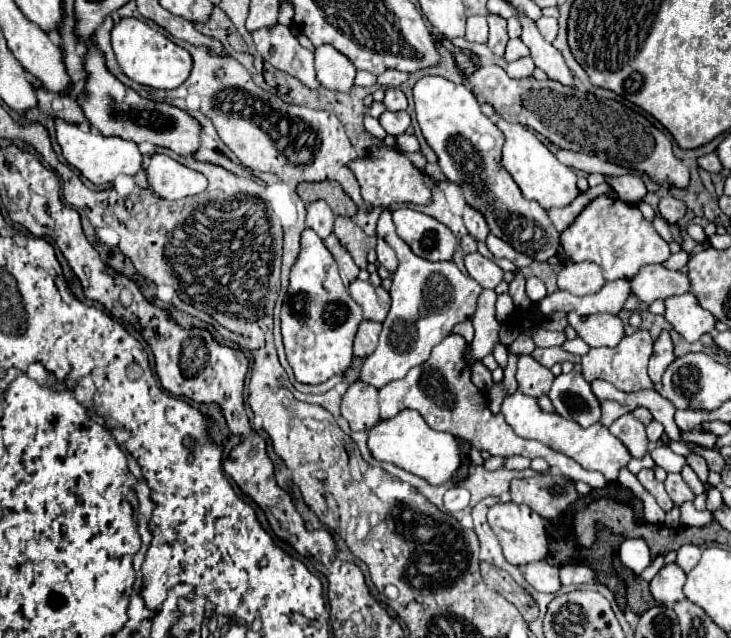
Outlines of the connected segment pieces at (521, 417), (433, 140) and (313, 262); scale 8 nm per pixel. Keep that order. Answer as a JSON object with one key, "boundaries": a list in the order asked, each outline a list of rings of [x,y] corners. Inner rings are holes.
{"boundaries":[[[[517,391],[515,395],[509,395],[503,401],[501,413],[505,415],[505,421],[513,427],[513,431],[519,437],[537,439],[537,441],[549,445],[551,449],[555,449],[559,453],[565,453],[567,457],[575,459],[583,469],[603,473],[609,483],[617,481],[619,471],[623,467],[627,467],[627,463],[631,461],[629,449],[617,437],[609,435],[609,429],[605,425],[595,423],[593,427],[583,429],[583,427],[577,427],[577,423],[567,421],[561,415],[557,415],[557,413],[541,413],[539,405],[537,405],[537,399],[535,397],[527,397],[521,391]]],[[[427,75],[415,83],[413,101],[421,133],[437,153],[441,171],[449,181],[461,183],[465,201],[483,213],[491,233],[535,261],[547,263],[549,257],[557,255],[559,231],[553,227],[545,209],[535,201],[527,201],[517,183],[513,183],[513,177],[501,167],[505,137],[497,125],[481,113],[471,87],[465,83],[457,85],[445,77]]],[[[305,229],[303,239],[301,239],[301,253],[297,257],[297,263],[293,265],[289,291],[281,307],[281,333],[283,333],[287,361],[293,367],[295,379],[299,383],[315,385],[315,383],[323,383],[331,379],[333,375],[343,375],[351,365],[353,339],[355,339],[355,333],[361,321],[363,321],[361,305],[357,305],[351,299],[347,287],[343,285],[333,255],[327,251],[327,247],[323,245],[323,241],[317,237],[313,229]]]]}

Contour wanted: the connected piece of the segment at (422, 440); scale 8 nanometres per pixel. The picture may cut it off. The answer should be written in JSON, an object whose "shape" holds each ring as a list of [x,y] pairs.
{"shape":[[[401,411],[393,419],[379,421],[371,431],[369,431],[369,441],[367,447],[377,461],[393,463],[421,479],[425,479],[431,485],[443,485],[451,481],[451,477],[457,473],[461,465],[459,457],[459,445],[453,435],[441,433],[431,429],[417,411]]]}

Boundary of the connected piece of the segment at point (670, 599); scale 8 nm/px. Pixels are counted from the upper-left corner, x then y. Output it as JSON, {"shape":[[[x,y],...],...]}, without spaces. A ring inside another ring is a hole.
{"shape":[[[677,563],[665,565],[649,583],[651,595],[661,601],[665,607],[671,607],[673,603],[685,599],[683,585],[685,585],[685,571]]]}

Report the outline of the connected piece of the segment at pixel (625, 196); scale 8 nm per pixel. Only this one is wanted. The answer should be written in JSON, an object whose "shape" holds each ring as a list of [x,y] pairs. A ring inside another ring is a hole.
{"shape":[[[623,175],[623,177],[605,177],[607,183],[613,185],[617,197],[629,205],[639,205],[643,201],[643,197],[647,195],[647,189],[645,189],[645,183],[641,177],[637,175]]]}

